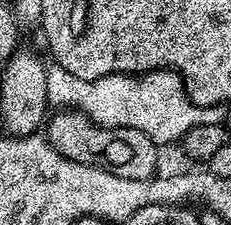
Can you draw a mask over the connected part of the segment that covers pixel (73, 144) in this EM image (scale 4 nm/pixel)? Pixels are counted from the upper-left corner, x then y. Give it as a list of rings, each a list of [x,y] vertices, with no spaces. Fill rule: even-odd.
[[[57,110],[48,117],[43,135],[56,152],[63,154],[63,158],[71,158],[71,162],[83,162],[93,168],[102,168],[107,170],[107,174],[115,174],[119,178],[151,180],[158,171],[158,145],[153,143],[150,136],[143,134],[143,130],[105,128],[102,124],[94,124],[76,110]]]

